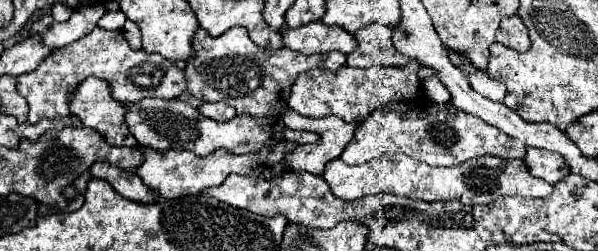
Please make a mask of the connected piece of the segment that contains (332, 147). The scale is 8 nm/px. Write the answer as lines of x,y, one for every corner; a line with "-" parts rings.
286,109
284,111
284,119
296,119
296,125
304,125
304,129
308,131
314,131
320,135
320,141
318,143
312,143
312,145
296,145
294,147
294,153
288,153
284,160
284,164
293,171
322,171
324,165
334,159
334,157
340,157
340,153
344,151
344,147
348,145
348,141
352,139
354,135
354,129
358,127
358,123
346,123
338,117
326,117
326,119
308,119
304,115
296,115
292,109

